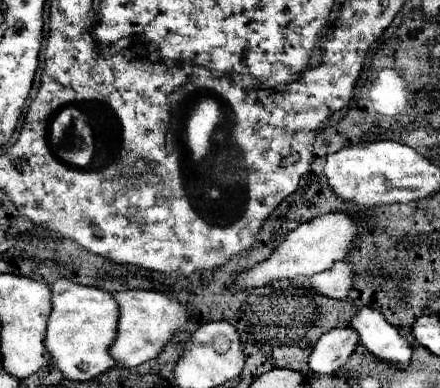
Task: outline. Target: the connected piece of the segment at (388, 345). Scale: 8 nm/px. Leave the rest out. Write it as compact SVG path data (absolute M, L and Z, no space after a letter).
M369 305L359 307L349 321L361 337L361 343L381 361L393 363L397 369L407 369L411 361L411 345L397 333L397 329Z

